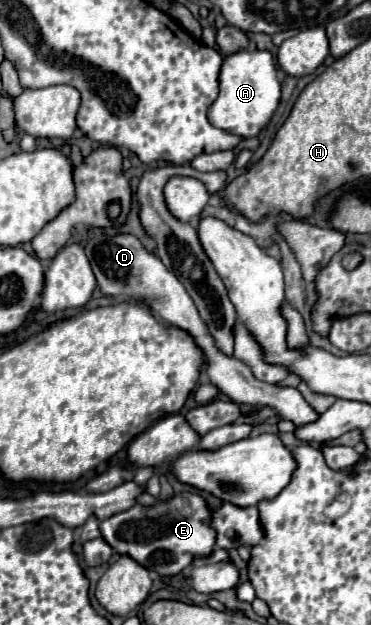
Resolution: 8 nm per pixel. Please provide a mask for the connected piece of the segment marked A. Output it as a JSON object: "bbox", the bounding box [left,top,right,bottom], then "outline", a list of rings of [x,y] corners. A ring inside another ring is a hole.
{"bbox":[208,49,280,137],"outline":[[[266,49],[236,51],[228,55],[220,67],[220,93],[208,111],[208,119],[214,127],[230,131],[242,137],[254,137],[272,119],[280,103],[280,81],[274,57]]]}

